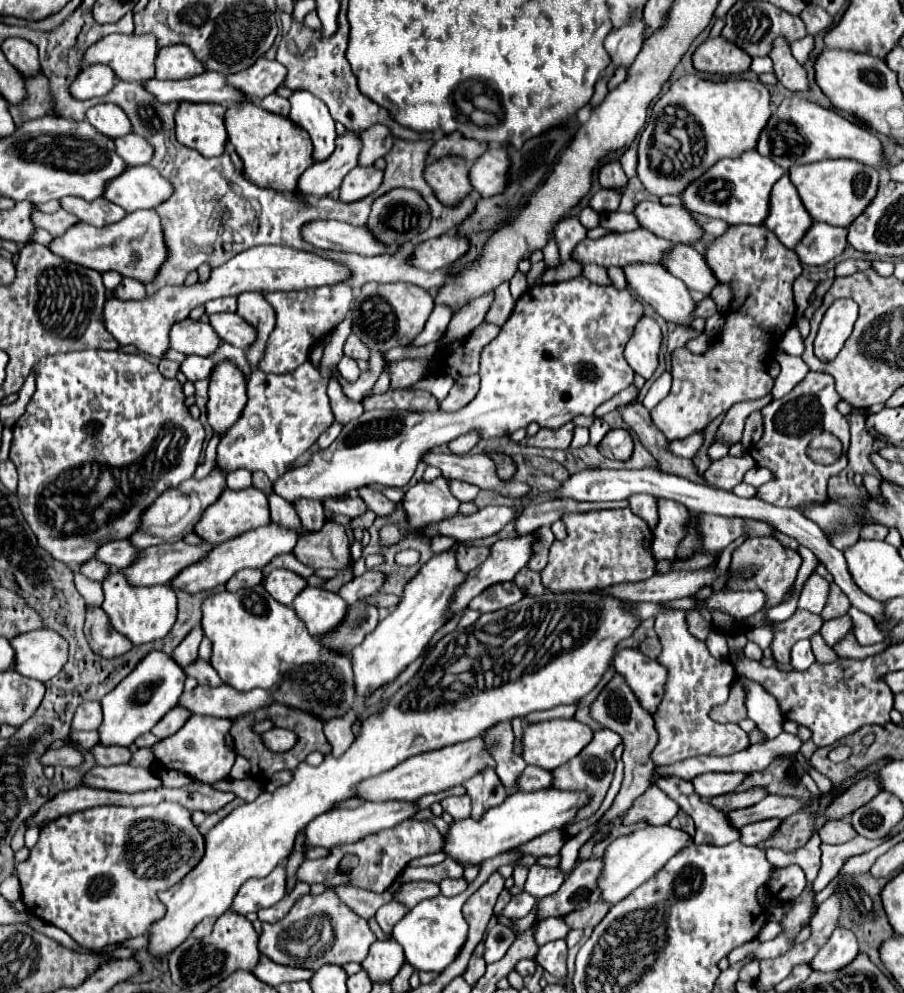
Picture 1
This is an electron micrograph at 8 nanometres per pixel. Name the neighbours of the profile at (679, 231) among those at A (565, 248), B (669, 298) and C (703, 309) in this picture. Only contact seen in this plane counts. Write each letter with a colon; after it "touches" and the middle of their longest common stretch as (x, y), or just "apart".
A: apart
B: apart
C: apart

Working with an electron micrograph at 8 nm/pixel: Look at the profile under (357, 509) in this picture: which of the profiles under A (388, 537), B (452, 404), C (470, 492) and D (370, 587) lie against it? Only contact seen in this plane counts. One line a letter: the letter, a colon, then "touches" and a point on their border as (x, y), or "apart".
A: apart
B: apart
C: apart
D: apart

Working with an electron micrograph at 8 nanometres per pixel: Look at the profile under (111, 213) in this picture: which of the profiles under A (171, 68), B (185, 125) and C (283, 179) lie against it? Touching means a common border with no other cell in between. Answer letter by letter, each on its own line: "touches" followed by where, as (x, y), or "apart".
A: apart
B: apart
C: apart

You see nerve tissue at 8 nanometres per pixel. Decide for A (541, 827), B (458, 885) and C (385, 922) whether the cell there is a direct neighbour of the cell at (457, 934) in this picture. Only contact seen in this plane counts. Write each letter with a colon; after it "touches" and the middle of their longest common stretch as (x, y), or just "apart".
A: touches (499, 854)
B: touches (455, 894)
C: touches (398, 921)

